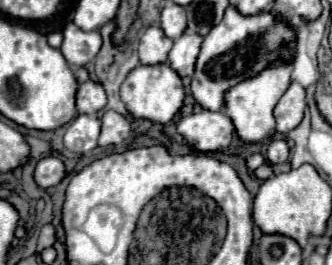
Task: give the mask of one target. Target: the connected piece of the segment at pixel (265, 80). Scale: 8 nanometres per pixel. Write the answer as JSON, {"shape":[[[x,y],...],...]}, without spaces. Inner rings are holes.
{"shape":[[[274,60],[272,64],[268,64],[268,68],[264,68],[264,72],[258,72],[252,80],[242,80],[240,84],[228,88],[228,92],[224,94],[224,112],[234,122],[236,132],[244,142],[262,142],[270,134],[274,134],[276,122],[272,110],[276,106],[276,100],[280,100],[280,96],[288,90],[288,84],[292,82],[292,68],[294,62]]]}

